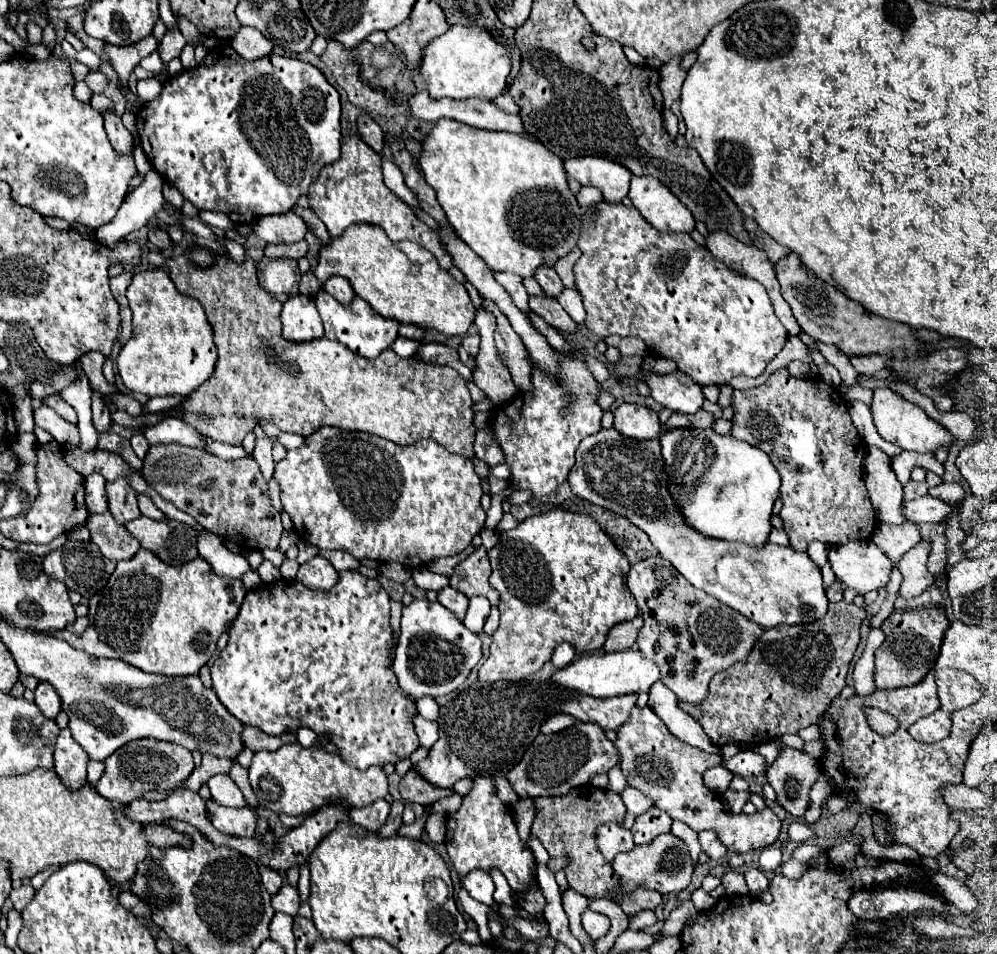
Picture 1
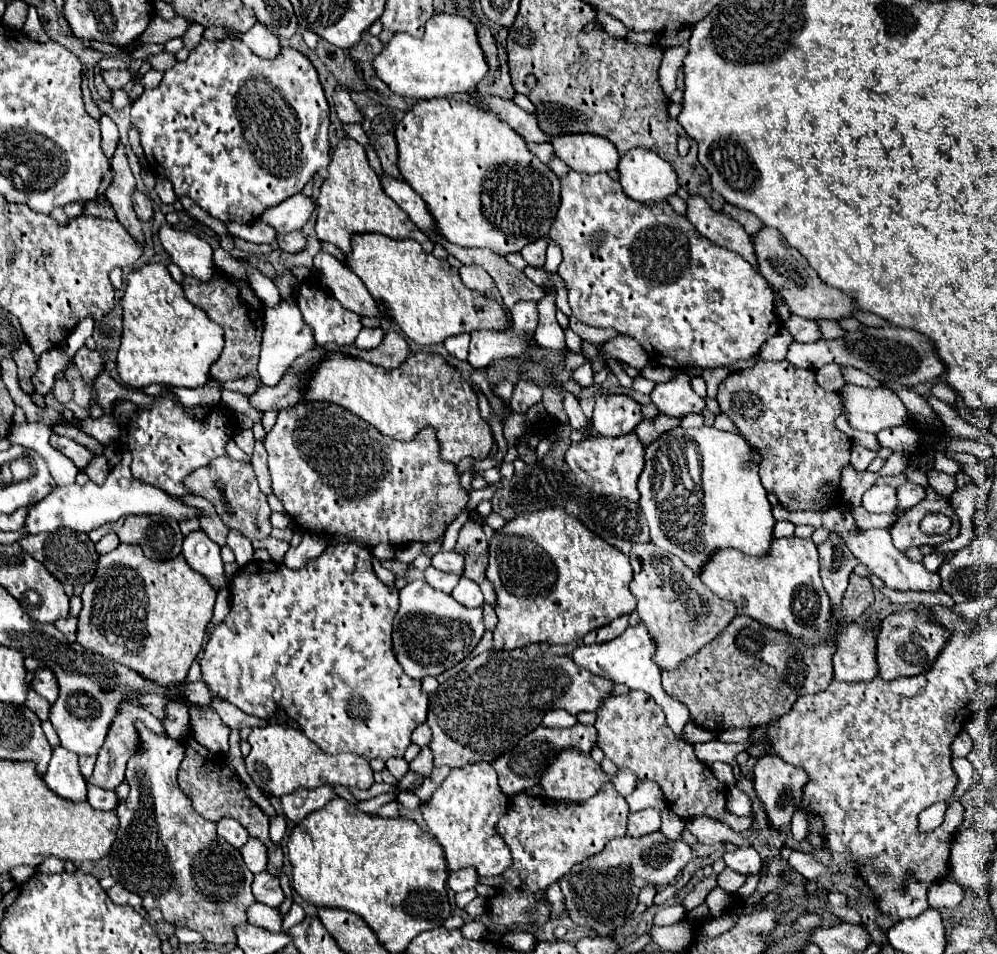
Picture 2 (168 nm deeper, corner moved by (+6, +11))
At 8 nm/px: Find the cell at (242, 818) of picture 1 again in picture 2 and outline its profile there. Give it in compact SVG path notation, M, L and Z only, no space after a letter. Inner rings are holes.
M222 819L218 823L218 835L224 837L230 845L234 845L236 849L240 849L246 841L248 841L248 833L246 829L236 821L236 819Z

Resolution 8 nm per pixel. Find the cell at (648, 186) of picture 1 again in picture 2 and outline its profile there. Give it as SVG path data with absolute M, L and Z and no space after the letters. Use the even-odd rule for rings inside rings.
M632 148L620 157L618 175L624 193L640 203L666 201L678 189L674 169L644 148Z

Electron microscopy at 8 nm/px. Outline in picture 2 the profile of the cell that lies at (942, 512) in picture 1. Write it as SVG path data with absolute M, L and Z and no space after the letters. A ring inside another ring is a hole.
M874 485L870 487L864 497L862 497L862 507L870 513L886 513L896 507L896 489L894 487L884 487L884 485Z

